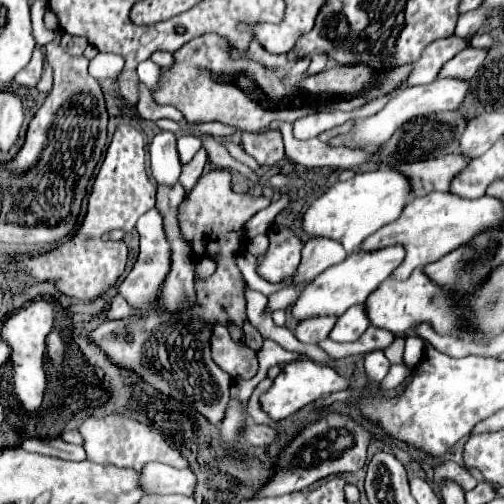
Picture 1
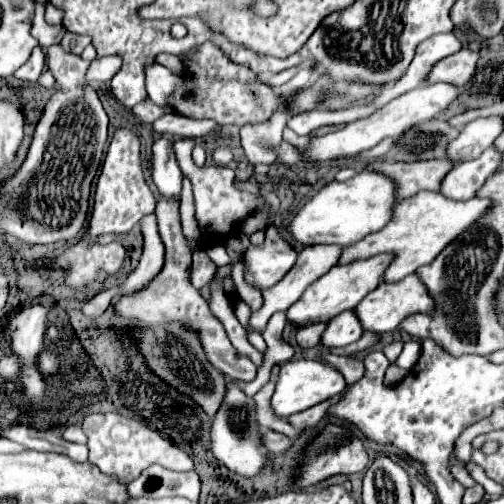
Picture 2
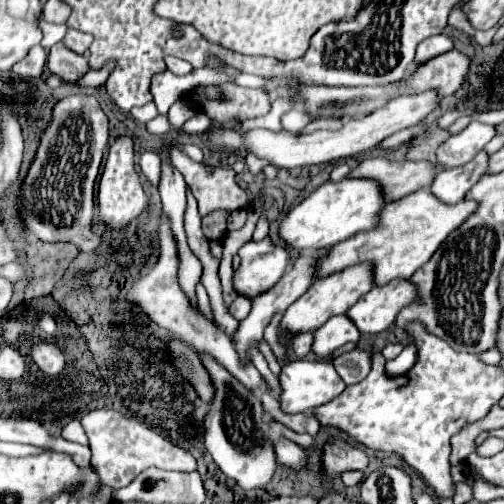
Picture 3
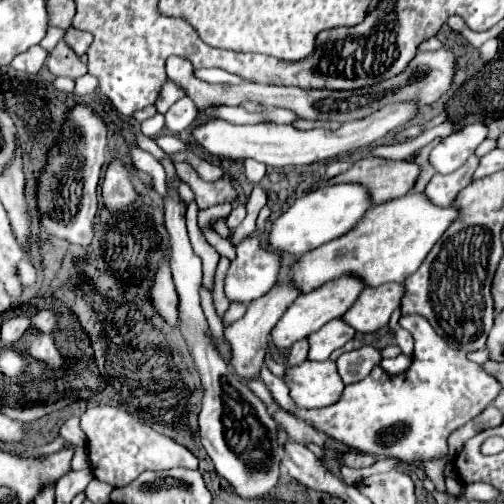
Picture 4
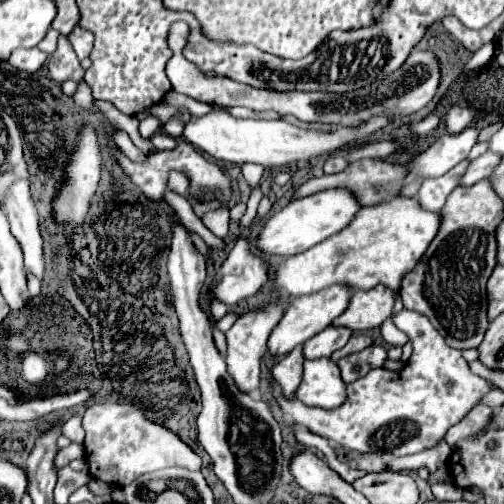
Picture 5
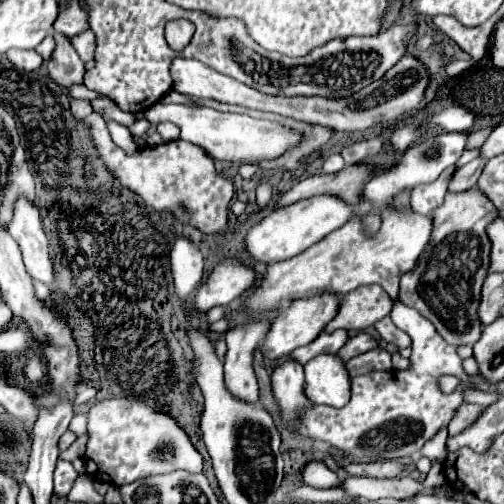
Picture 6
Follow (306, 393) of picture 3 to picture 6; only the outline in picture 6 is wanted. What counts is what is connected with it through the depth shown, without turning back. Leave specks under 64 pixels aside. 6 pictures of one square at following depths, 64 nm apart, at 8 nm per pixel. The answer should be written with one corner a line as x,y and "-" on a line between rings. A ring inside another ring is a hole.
334,354
312,358
306,366
304,394
312,404
346,406
350,400
350,378
344,362

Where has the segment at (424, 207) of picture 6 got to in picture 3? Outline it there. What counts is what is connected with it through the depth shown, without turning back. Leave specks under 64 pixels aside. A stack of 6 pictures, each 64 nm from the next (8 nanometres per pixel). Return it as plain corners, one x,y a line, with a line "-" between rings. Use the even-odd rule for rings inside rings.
480,152
480,154
476,154
476,158
472,158
464,166
438,172
436,180
430,186
430,192
436,198
444,200
446,204
456,204
456,202
464,200
466,194
470,192
470,188
474,184
478,184
478,180
486,174
488,162
490,162
490,154

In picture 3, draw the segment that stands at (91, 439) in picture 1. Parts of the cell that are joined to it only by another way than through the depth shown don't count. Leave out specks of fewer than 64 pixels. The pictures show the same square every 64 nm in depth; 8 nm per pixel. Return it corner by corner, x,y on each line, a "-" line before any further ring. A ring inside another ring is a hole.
116,410
86,412
80,422
90,440
92,468
98,472
100,482
114,490
128,486
140,472
144,472
150,466
156,466
162,470
180,470
180,472
196,470
196,460
192,458
190,452
186,452
180,446
166,444
166,438
162,438
148,426
142,426
142,422
138,420
124,418

